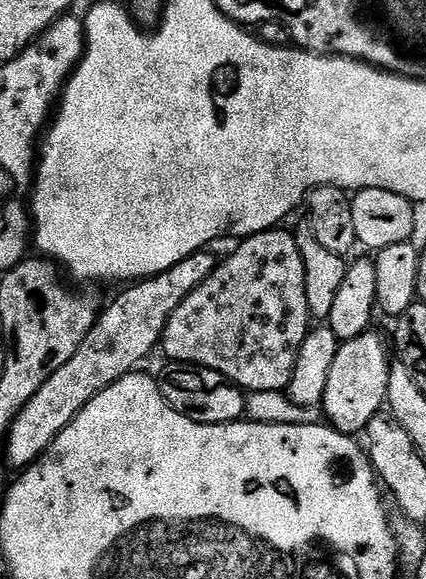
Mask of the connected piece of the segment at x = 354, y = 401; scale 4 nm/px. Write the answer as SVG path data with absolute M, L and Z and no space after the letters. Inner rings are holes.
M375 331L362 333L352 341L340 344L333 359L333 367L329 367L329 383L325 383L321 406L322 416L332 429L348 435L359 435L374 417L380 416L387 400L386 385L390 375L388 368L389 360L387 361L383 341Z

